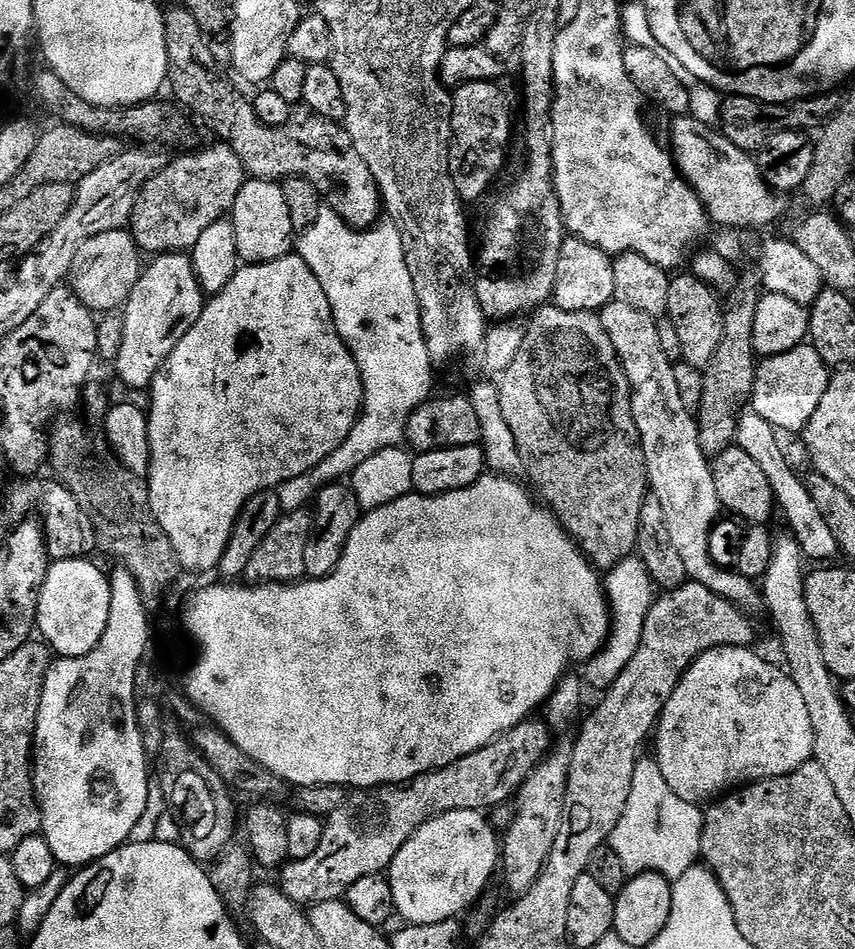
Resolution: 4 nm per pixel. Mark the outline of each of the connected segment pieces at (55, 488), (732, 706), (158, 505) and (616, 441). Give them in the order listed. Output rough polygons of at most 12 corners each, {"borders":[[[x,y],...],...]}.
{"borders":[[[20,478],[16,518],[40,507],[53,561],[91,557],[96,527],[55,479]],[[706,650],[654,729],[690,804],[813,759],[798,686]],[[298,254],[237,267],[147,405],[150,510],[213,572],[362,378]],[[544,306],[498,380],[535,495],[592,561],[650,495],[597,313]]]}

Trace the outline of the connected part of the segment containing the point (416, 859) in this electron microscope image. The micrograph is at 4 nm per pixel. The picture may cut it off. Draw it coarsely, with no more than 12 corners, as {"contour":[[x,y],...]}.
{"contour":[[483,811],[435,816],[390,869],[399,919],[471,909],[502,860]]}

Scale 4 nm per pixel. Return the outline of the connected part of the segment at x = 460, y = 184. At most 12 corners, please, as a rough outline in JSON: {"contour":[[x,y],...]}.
{"contour":[[498,85],[452,96],[448,169],[464,202],[487,194],[512,120]]}

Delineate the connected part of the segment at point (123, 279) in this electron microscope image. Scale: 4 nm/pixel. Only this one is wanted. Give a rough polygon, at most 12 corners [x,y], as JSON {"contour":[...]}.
{"contour":[[128,230],[78,246],[67,283],[94,314],[128,303],[142,250]]}

